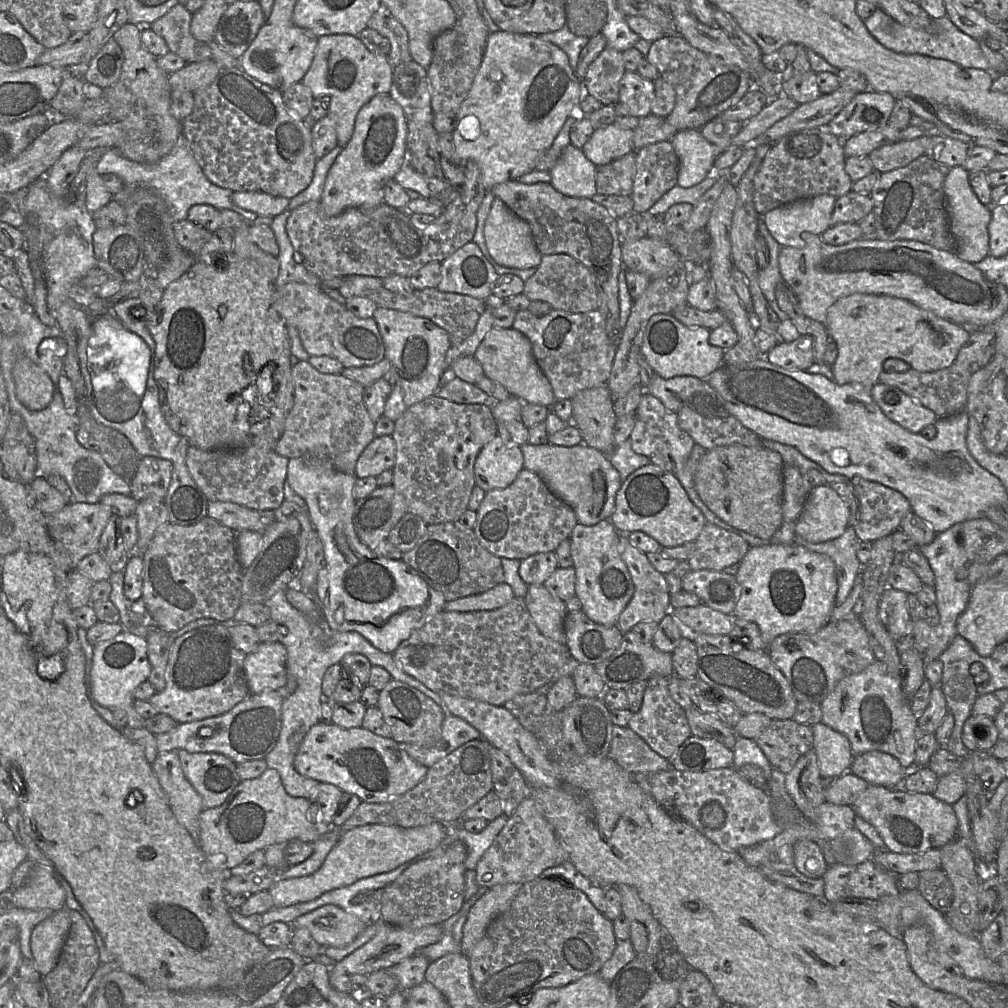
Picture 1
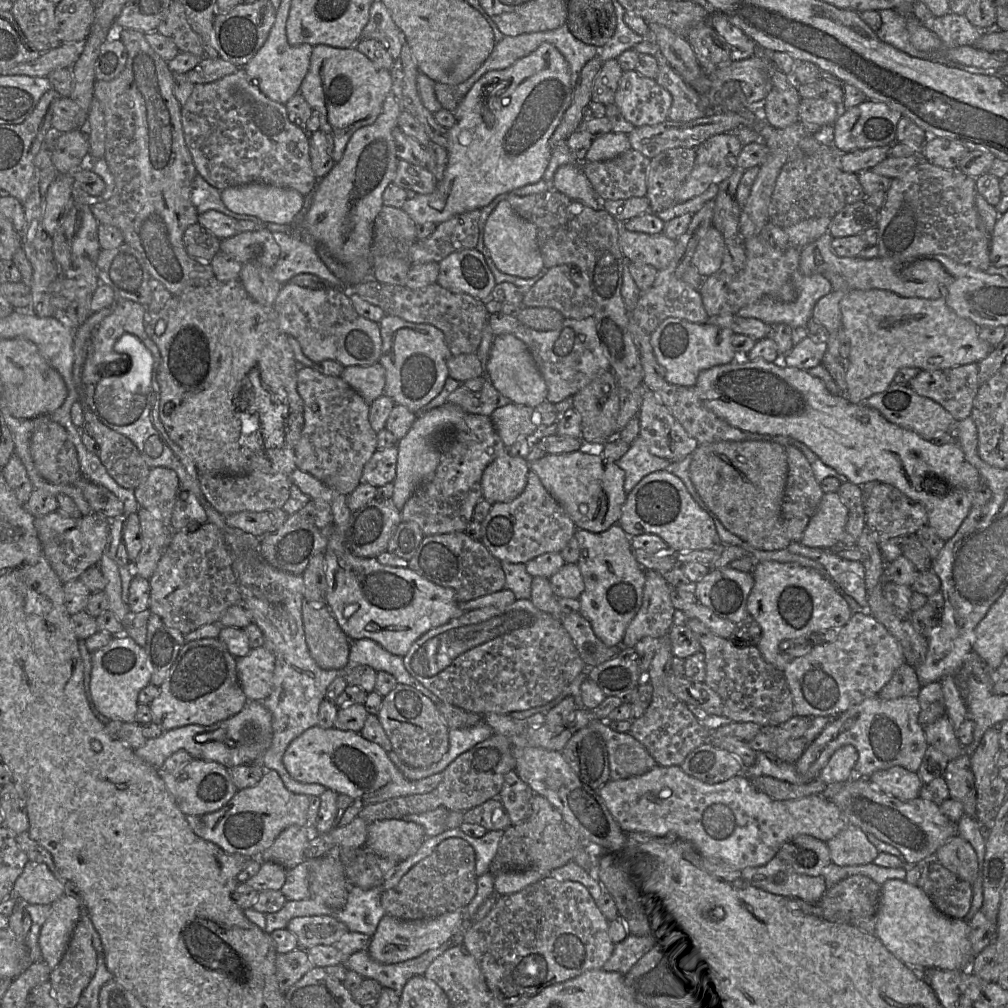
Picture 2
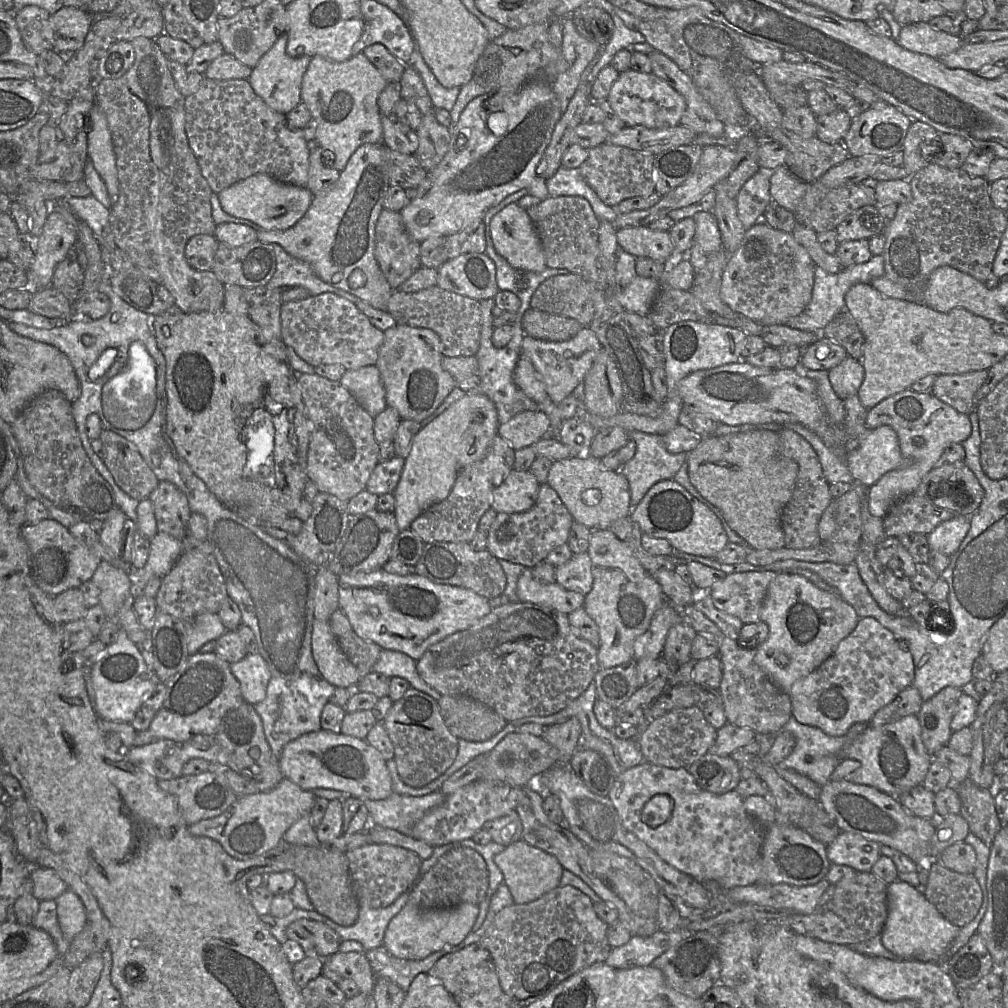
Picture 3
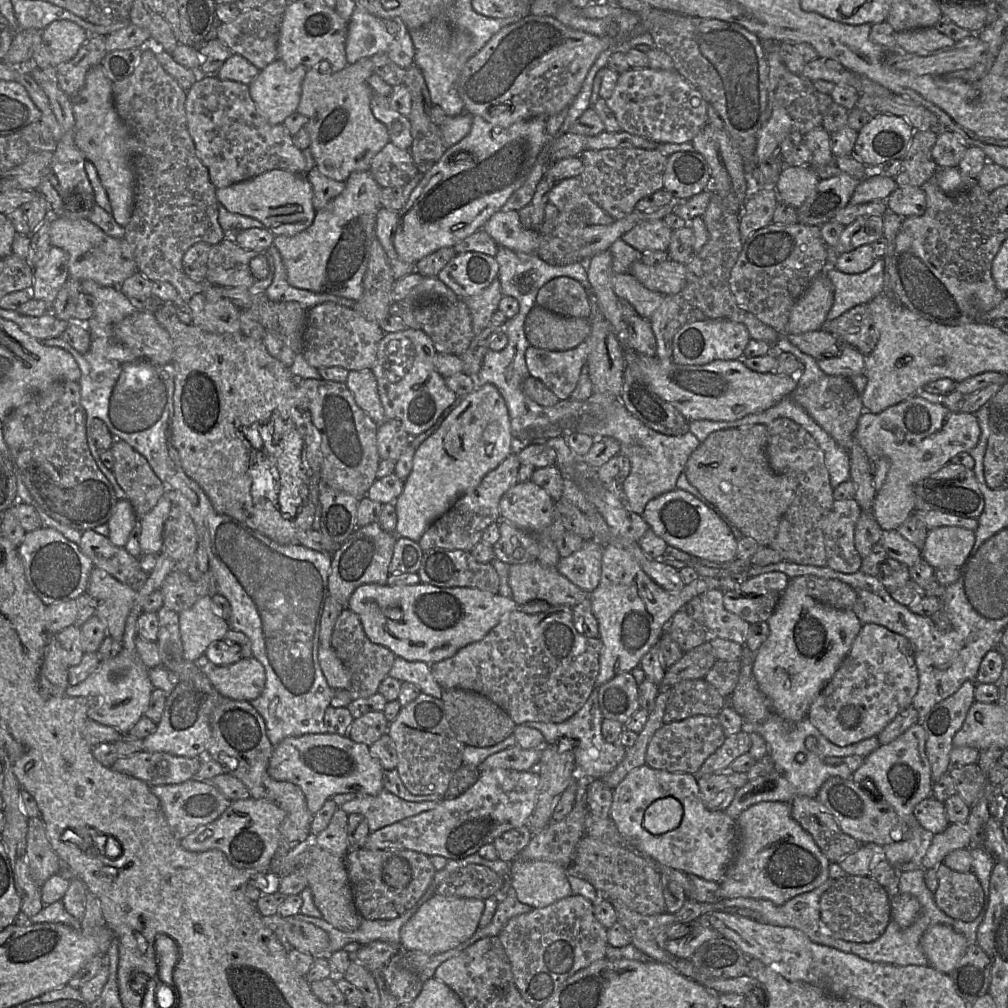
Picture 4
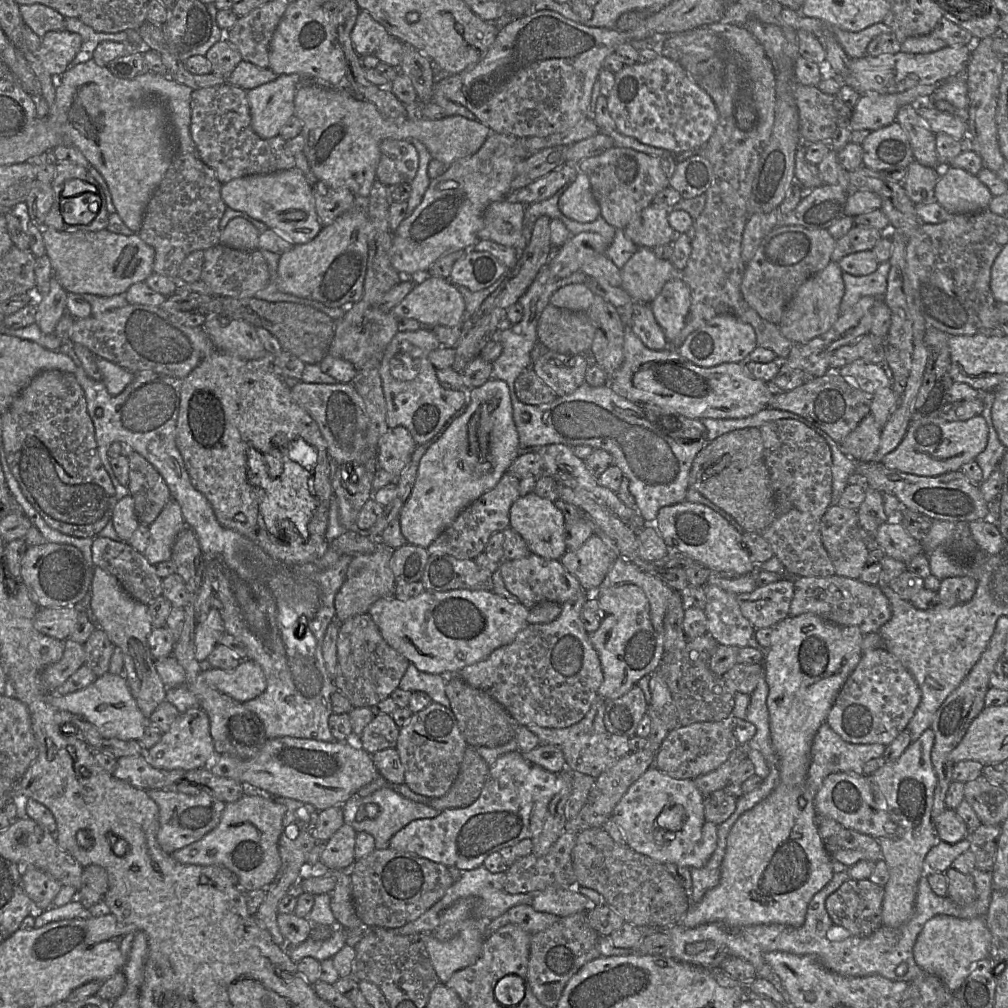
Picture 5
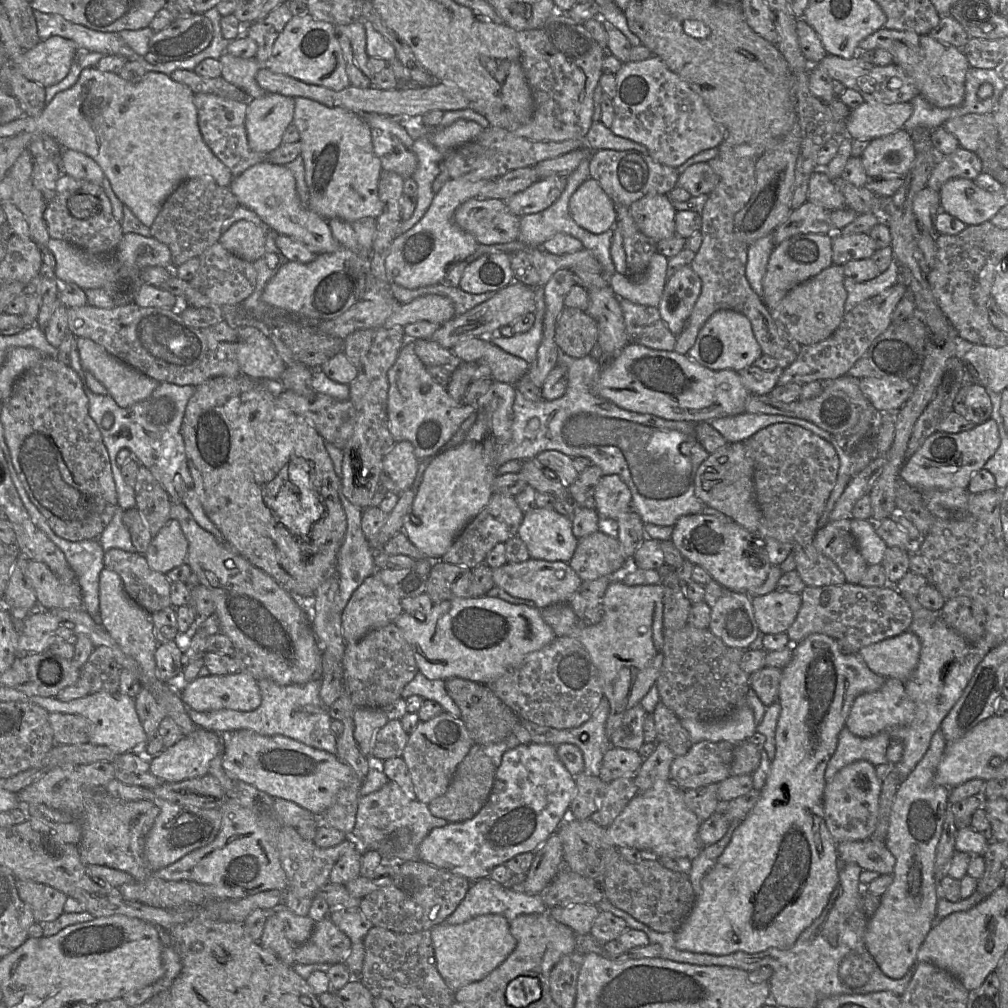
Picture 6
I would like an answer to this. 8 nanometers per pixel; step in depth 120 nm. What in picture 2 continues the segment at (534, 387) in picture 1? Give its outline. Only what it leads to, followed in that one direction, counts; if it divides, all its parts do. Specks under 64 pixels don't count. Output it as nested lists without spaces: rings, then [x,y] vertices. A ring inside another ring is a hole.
[[[512,333],[494,337],[485,373],[494,387],[515,404],[535,408],[546,401],[547,384],[526,344]]]

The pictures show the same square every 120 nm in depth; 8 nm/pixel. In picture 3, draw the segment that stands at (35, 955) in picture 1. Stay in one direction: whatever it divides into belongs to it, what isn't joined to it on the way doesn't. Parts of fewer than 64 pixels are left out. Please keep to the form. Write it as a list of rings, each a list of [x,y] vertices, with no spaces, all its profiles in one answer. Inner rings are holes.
[[[69,889],[55,901],[59,927],[65,939],[72,941],[85,925],[86,914],[84,906],[78,896]]]

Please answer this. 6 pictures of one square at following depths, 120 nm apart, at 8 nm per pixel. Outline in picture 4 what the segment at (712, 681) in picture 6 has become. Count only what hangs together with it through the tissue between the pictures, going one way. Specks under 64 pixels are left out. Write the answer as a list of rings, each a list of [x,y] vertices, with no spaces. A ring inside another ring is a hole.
[[[686,679],[672,686],[663,722],[683,720],[695,715],[718,716],[726,698],[703,679]]]

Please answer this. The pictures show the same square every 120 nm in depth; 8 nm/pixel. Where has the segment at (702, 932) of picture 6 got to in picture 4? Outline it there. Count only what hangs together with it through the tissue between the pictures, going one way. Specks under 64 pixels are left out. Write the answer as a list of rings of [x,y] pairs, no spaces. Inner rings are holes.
[[[787,586],[773,614],[767,620],[769,636],[754,655],[753,674],[761,692],[769,699],[773,713],[789,722],[806,718],[812,702],[849,653],[862,624],[852,610],[840,610],[818,602],[801,588]],[[763,801],[744,810],[736,820],[739,847],[720,881],[717,898],[747,897],[781,905],[809,892],[829,878],[830,860],[791,815],[789,802]]]

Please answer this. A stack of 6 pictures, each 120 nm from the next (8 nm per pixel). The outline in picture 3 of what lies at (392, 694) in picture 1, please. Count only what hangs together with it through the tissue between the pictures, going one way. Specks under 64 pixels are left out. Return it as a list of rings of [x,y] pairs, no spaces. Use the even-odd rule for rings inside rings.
[[[415,688],[393,702],[382,724],[394,747],[398,774],[411,787],[420,788],[438,778],[457,756],[459,739],[445,725],[437,701]]]

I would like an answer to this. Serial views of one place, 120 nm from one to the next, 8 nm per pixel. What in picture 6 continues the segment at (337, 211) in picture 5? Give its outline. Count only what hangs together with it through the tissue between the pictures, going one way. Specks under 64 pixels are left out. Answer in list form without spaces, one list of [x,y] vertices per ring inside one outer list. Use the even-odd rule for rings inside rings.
[[[364,217],[355,221],[333,218],[327,221],[333,237],[342,247],[350,249],[365,260],[370,258],[376,234],[374,218]]]

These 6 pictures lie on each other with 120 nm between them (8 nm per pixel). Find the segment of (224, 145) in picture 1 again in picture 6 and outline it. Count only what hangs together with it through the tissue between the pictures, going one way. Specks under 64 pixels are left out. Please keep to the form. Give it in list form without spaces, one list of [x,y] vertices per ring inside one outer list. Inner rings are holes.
[[[208,93],[194,94],[194,104],[203,140],[214,155],[229,168],[234,177],[258,163],[267,162],[269,153],[253,151],[248,145],[245,128],[248,104]]]

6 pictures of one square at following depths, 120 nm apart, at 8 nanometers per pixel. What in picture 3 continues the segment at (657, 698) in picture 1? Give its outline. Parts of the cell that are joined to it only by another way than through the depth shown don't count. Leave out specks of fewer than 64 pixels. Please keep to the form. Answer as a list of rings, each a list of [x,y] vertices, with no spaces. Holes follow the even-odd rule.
[[[684,618],[673,625],[667,634],[662,656],[679,665],[691,660],[690,652],[696,630]],[[692,706],[654,719],[638,736],[638,741],[646,762],[677,769],[687,768],[708,753],[716,734],[717,730],[708,723],[701,708]]]

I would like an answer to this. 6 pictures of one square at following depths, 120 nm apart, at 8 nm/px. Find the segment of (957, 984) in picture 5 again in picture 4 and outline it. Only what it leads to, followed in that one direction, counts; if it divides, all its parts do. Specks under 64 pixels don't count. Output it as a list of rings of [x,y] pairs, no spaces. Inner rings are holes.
[[[945,924],[930,926],[924,932],[920,943],[929,961],[928,965],[948,975],[969,945],[963,934]]]

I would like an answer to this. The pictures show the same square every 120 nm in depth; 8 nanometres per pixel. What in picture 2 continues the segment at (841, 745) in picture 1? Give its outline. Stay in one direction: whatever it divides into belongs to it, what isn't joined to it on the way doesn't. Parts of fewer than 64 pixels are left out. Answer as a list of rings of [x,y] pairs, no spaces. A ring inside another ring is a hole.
[[[852,745],[840,747],[831,756],[826,766],[820,771],[819,778],[827,785],[846,782],[854,776],[854,766],[858,760],[858,751]]]

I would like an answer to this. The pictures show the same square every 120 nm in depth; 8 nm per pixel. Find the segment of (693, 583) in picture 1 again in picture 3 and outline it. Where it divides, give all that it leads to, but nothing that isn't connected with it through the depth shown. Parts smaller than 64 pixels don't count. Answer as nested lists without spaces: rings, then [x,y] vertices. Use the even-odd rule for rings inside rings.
[[[750,571],[727,574],[725,578],[715,583],[708,593],[715,607],[727,614],[737,617],[744,624],[760,621],[760,609],[771,581],[778,573],[774,571]]]

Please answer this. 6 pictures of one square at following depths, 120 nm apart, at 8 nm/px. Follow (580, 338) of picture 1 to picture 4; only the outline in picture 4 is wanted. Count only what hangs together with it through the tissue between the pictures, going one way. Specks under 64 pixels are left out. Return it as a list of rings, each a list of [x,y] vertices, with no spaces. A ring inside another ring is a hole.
[[[587,340],[564,351],[551,351],[530,345],[525,352],[530,376],[540,380],[559,400],[570,398],[581,373],[586,370],[587,358]]]

